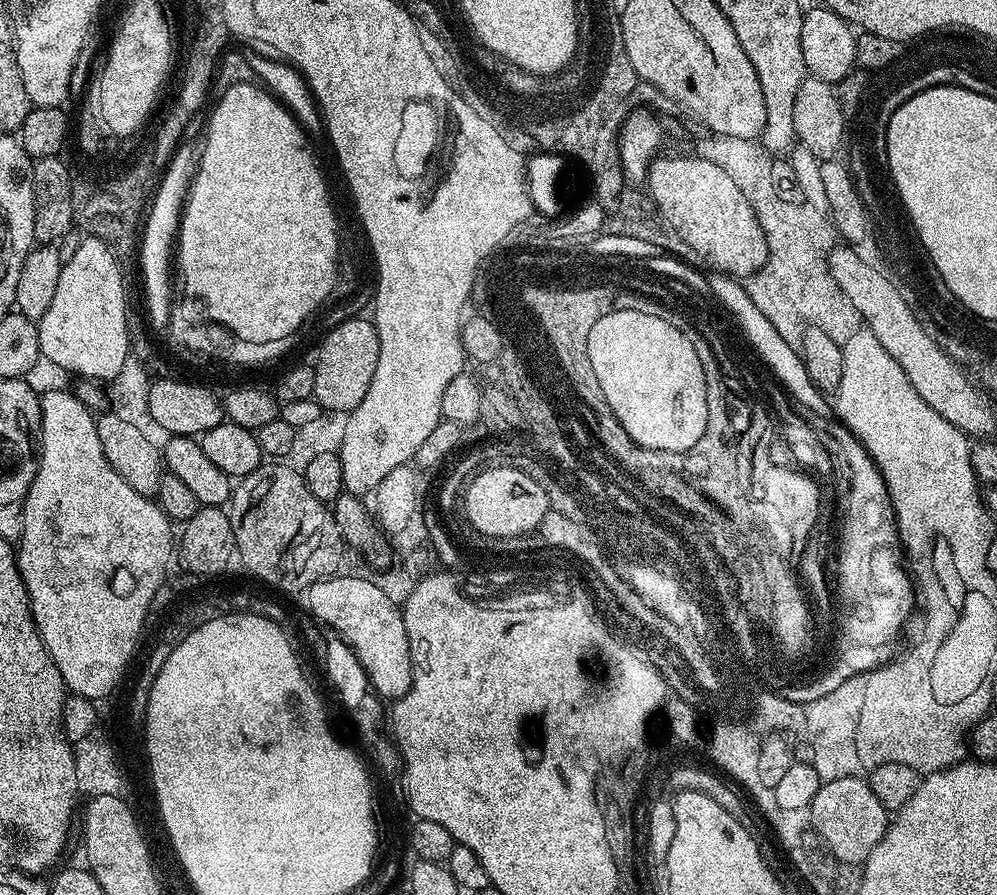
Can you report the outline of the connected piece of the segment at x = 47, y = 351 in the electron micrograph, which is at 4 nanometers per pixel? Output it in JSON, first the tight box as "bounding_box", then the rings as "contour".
{"bounding_box":[39,234,129,382],"contour":[[[89,234],[83,238],[63,261],[54,298],[39,318],[40,354],[76,376],[111,382],[129,350],[121,275],[106,242]]]}

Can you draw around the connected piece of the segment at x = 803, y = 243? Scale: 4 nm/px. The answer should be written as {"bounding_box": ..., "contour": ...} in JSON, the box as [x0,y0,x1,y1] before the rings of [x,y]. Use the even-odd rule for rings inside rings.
{"bounding_box":[697,134,838,259],"contour":[[[710,134],[699,141],[697,155],[725,170],[746,202],[750,203],[766,238],[767,256],[819,256],[827,259],[835,247],[835,240],[838,240],[838,233],[833,226],[826,195],[800,202],[780,196],[773,188],[771,177],[773,157],[757,141]]]}

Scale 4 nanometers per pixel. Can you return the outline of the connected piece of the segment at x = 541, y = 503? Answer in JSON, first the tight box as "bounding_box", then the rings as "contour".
{"bounding_box":[462,472,550,539],"contour":[[[488,472],[486,478],[472,480],[467,486],[462,501],[466,520],[480,535],[506,539],[522,536],[535,530],[543,516],[550,511],[546,492],[531,476],[520,477],[518,472]]]}

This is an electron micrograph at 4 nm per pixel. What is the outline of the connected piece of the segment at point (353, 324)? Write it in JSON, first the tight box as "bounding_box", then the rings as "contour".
{"bounding_box":[314,319,379,414],"contour":[[[371,319],[344,320],[325,334],[324,341],[316,352],[316,360],[314,359],[314,398],[325,413],[347,414],[360,405],[362,398],[366,398],[366,390],[370,390],[370,382],[374,382],[374,370],[378,370],[379,349],[378,330]]]}

